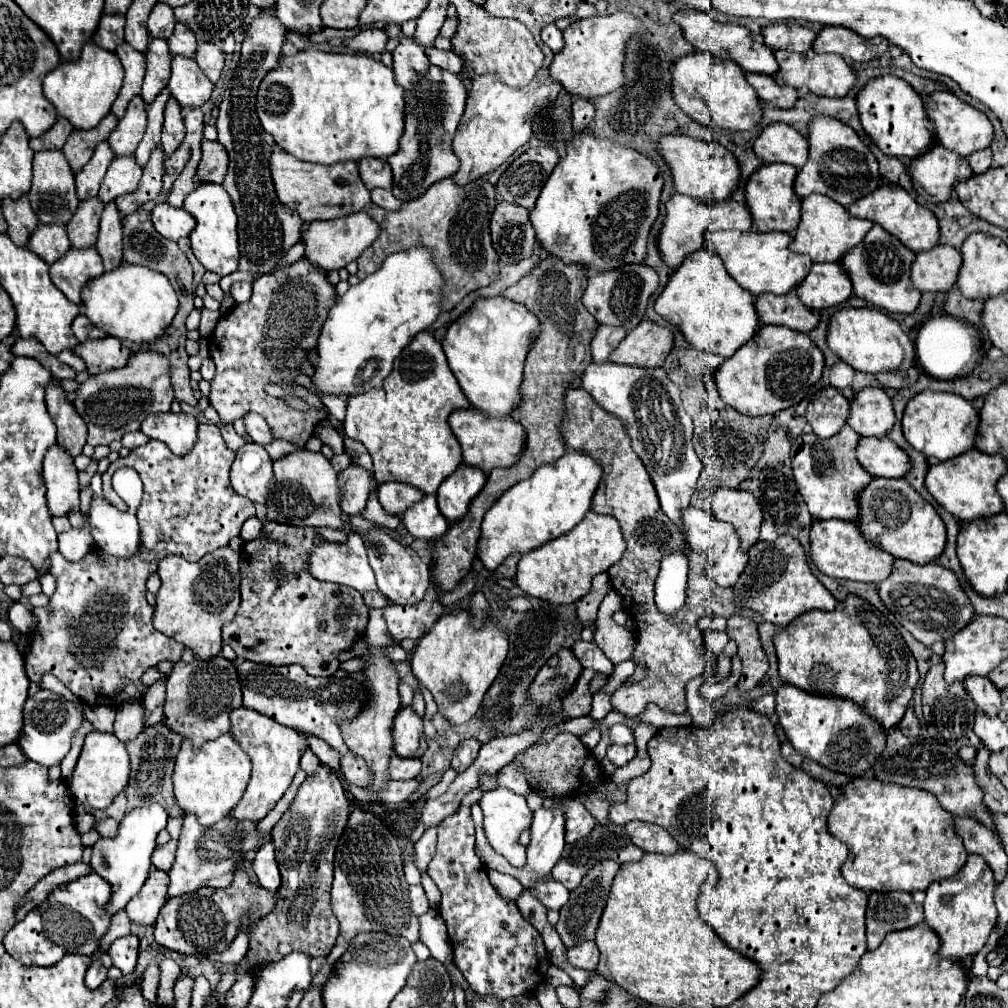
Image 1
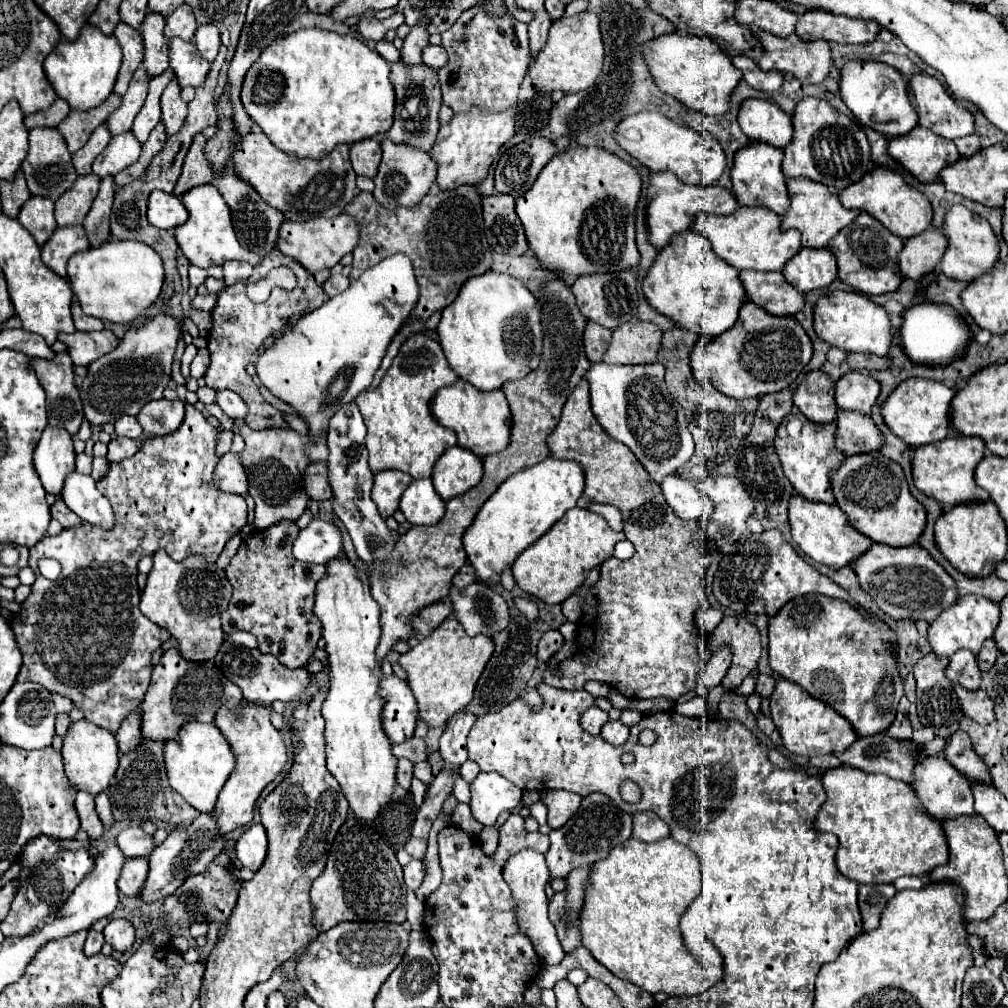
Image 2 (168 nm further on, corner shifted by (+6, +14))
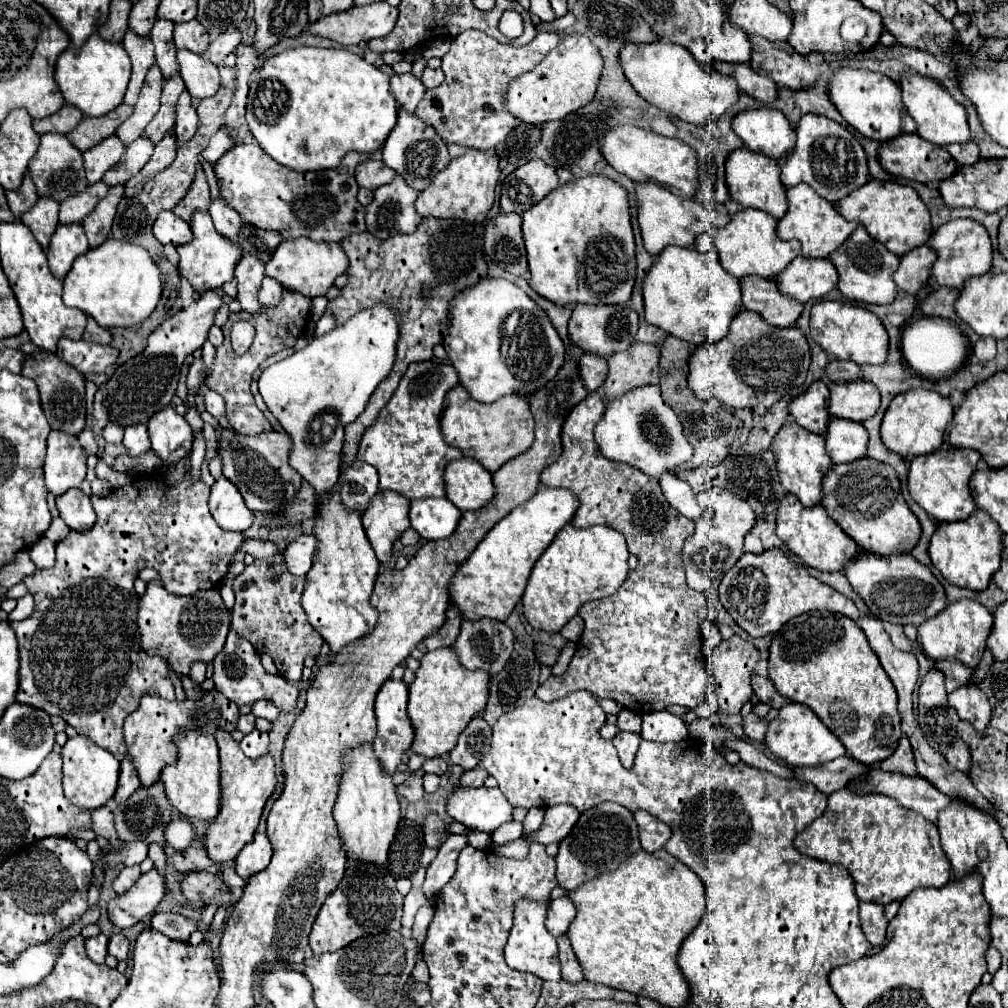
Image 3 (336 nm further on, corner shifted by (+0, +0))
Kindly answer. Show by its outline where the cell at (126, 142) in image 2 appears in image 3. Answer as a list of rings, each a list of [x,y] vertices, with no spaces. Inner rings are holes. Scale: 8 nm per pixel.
[[[140,136],[138,140],[134,140],[130,146],[126,146],[126,152],[124,156],[120,158],[120,162],[110,168],[106,174],[104,174],[104,182],[108,186],[116,186],[116,184],[124,184],[126,180],[130,180],[136,172],[142,170],[142,166],[150,160],[152,156],[152,150],[154,150],[154,144],[146,138],[146,136]]]

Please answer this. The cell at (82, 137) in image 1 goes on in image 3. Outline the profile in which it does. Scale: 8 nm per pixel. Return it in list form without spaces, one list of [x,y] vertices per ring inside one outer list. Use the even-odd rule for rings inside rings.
[[[120,104],[116,110],[108,112],[106,116],[100,118],[82,118],[82,122],[78,124],[78,128],[74,128],[74,132],[66,134],[66,138],[78,146],[80,152],[90,150],[92,146],[100,144],[104,138],[112,136],[116,132],[116,128],[130,116],[132,106],[128,104]]]

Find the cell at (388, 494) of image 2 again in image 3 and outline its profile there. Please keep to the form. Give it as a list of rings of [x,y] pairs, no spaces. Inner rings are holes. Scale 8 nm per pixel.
[[[378,492],[370,502],[368,510],[362,514],[362,524],[366,522],[366,536],[384,564],[392,554],[392,544],[404,530],[410,528],[408,520],[410,500],[398,492]]]

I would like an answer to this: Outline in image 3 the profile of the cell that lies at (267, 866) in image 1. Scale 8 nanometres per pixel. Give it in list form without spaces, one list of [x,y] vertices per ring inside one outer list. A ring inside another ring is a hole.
[[[256,834],[254,842],[242,848],[242,852],[236,856],[236,872],[244,880],[254,876],[256,872],[262,872],[272,860],[272,846],[266,838],[266,834]]]

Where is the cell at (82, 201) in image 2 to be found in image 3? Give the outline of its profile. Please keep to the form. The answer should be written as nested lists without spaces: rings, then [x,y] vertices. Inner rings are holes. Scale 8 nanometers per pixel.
[[[96,182],[88,186],[84,192],[70,196],[60,204],[60,224],[80,224],[94,208],[96,204],[106,196],[108,186],[104,182]]]

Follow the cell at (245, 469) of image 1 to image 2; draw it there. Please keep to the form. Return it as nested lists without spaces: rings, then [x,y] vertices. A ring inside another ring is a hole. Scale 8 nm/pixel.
[[[224,454],[214,472],[214,484],[220,492],[226,494],[240,494],[244,496],[248,492],[248,478],[244,474],[244,468],[240,466],[240,454]]]

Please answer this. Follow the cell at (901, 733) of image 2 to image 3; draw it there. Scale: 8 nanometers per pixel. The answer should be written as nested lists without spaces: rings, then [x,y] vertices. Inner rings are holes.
[[[902,736],[902,738],[900,738],[900,744],[898,744],[896,752],[894,752],[890,758],[882,760],[880,768],[882,768],[884,772],[902,772],[902,774],[906,774],[906,776],[914,776],[914,772],[916,772],[914,752],[912,752],[912,748],[910,748],[908,736]]]

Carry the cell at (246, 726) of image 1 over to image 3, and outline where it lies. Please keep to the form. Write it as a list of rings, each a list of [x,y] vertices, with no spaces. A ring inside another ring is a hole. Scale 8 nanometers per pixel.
[[[216,730],[216,742],[220,748],[220,770],[222,770],[222,806],[220,806],[220,814],[216,816],[216,820],[210,824],[208,832],[206,832],[206,848],[208,848],[208,856],[214,862],[232,862],[238,852],[250,844],[250,840],[254,838],[254,830],[260,822],[262,810],[266,800],[272,796],[274,788],[276,788],[276,760],[272,758],[272,754],[264,754],[258,760],[248,758],[238,742],[232,738],[230,732],[226,730]]]

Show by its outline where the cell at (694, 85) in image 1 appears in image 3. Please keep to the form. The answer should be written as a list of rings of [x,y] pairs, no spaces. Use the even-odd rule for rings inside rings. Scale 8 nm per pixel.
[[[658,40],[650,44],[626,44],[620,52],[620,64],[626,78],[642,98],[684,122],[716,122],[738,102],[738,86],[734,84],[732,76],[726,76],[716,68],[700,66],[700,62],[694,60],[686,48],[674,42]]]

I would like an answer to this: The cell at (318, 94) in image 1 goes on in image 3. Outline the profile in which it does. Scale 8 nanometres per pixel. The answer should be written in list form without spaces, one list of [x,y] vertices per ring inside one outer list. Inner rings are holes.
[[[300,46],[300,48],[290,48],[284,50],[282,54],[276,54],[274,58],[266,60],[250,78],[250,94],[248,94],[248,104],[246,104],[246,122],[248,128],[252,132],[252,136],[258,140],[258,144],[262,146],[262,150],[268,152],[268,156],[272,156],[272,160],[276,160],[278,164],[296,170],[296,172],[308,172],[308,170],[328,170],[328,168],[336,168],[342,160],[342,156],[350,150],[354,152],[376,152],[384,146],[386,138],[390,136],[390,132],[396,128],[398,122],[398,108],[396,108],[396,100],[390,92],[390,76],[384,74],[380,68],[368,64],[362,56],[350,52],[350,50],[334,50],[334,48],[308,48],[308,46]]]

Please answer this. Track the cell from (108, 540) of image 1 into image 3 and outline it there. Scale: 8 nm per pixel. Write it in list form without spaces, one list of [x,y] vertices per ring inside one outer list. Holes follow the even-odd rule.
[[[70,488],[66,494],[56,498],[56,506],[60,510],[60,518],[78,532],[86,532],[94,526],[96,512],[92,508],[90,496],[80,488]]]

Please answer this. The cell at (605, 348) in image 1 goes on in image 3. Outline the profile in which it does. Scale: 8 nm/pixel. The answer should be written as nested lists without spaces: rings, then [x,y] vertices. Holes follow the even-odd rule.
[[[582,354],[578,362],[580,362],[584,386],[586,386],[590,392],[598,390],[598,388],[604,384],[606,374],[608,374],[606,358],[602,358],[602,356],[592,356],[592,354]]]

